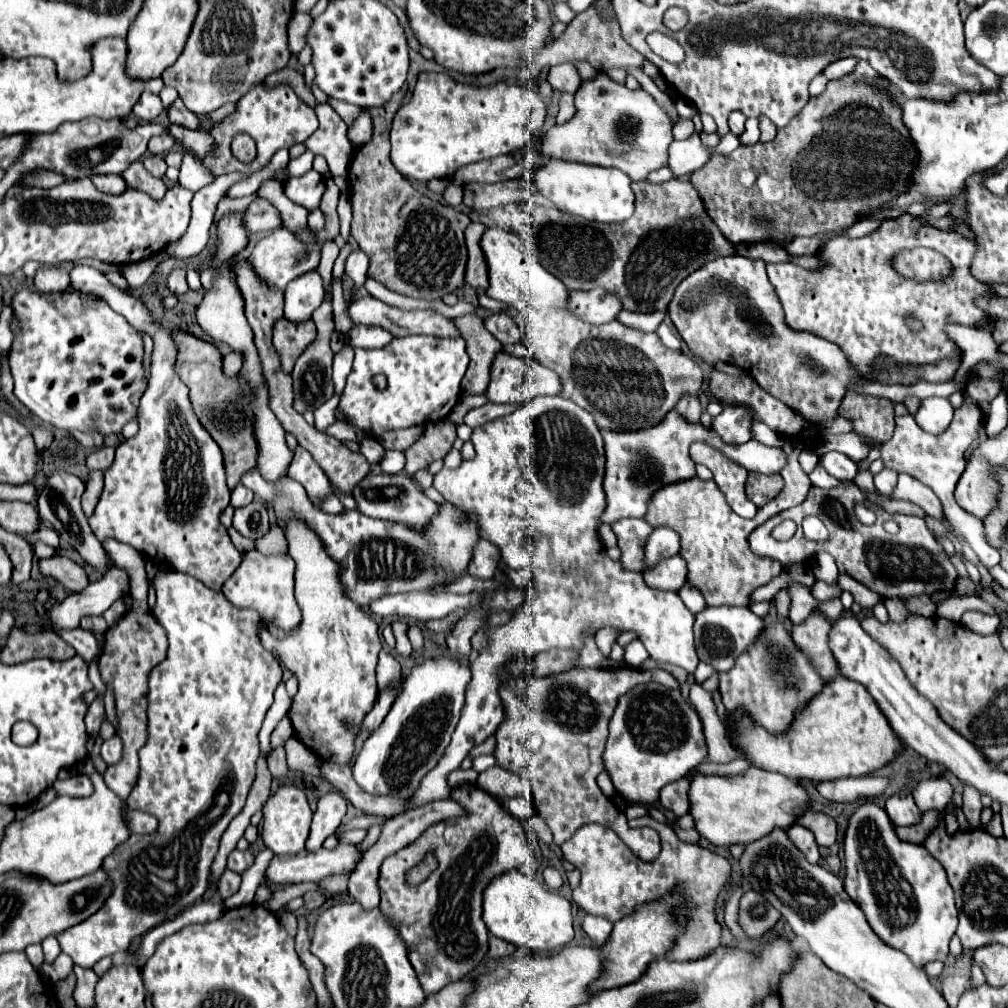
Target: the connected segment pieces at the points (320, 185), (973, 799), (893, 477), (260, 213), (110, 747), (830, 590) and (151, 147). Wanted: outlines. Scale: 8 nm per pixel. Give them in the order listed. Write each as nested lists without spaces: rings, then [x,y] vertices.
[[[310,170],[308,174],[300,178],[288,178],[284,184],[284,194],[296,202],[302,204],[306,210],[316,210],[320,206],[320,198],[324,194],[324,178],[316,170]]]
[[[964,784],[964,804],[962,804],[962,811],[966,816],[967,822],[971,828],[978,828],[980,825],[980,817],[983,809],[981,802],[981,795],[976,792],[974,786]]]
[[[882,468],[878,474],[874,474],[874,484],[880,494],[892,496],[892,492],[896,490],[896,484],[898,484],[898,472],[892,468]]]
[[[256,198],[244,212],[242,212],[242,224],[248,232],[272,232],[280,228],[280,216],[278,210],[262,198]]]
[[[112,736],[108,740],[104,740],[102,744],[102,760],[106,764],[116,764],[122,756],[122,740],[118,736]]]
[[[816,580],[812,586],[812,594],[816,596],[816,600],[828,600],[832,598],[832,594],[836,594],[836,590],[840,590],[838,584],[826,584],[822,580]]]
[[[162,134],[162,136],[156,136],[148,142],[148,152],[150,154],[168,154],[174,146],[174,138],[170,134]]]

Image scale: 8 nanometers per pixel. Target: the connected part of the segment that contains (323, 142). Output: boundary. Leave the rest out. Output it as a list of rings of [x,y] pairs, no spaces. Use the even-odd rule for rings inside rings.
[[[318,104],[316,114],[320,120],[320,126],[312,134],[312,138],[304,142],[304,146],[310,152],[322,154],[326,158],[332,176],[346,176],[350,170],[352,154],[354,154],[348,140],[348,126],[334,112],[330,104]]]

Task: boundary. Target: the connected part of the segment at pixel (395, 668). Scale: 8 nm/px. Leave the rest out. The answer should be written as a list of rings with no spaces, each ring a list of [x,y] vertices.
[[[382,650],[376,666],[376,678],[378,678],[378,688],[388,690],[396,680],[400,680],[400,662],[394,658],[392,652]]]

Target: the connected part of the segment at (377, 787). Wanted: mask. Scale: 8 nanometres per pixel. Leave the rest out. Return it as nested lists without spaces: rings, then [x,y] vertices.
[[[452,658],[424,660],[412,668],[388,716],[364,742],[352,766],[352,776],[364,792],[372,796],[408,798],[408,794],[416,790],[420,778],[438,764],[450,744],[450,736],[464,706],[468,678],[470,668]]]

